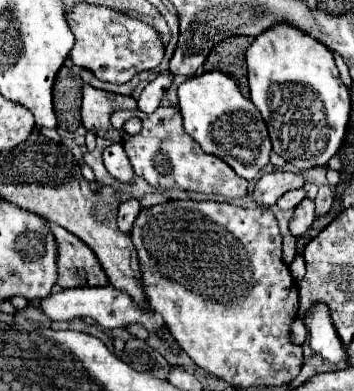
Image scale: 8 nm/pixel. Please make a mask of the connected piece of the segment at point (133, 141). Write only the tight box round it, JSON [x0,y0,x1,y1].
[112,105,248,197]

